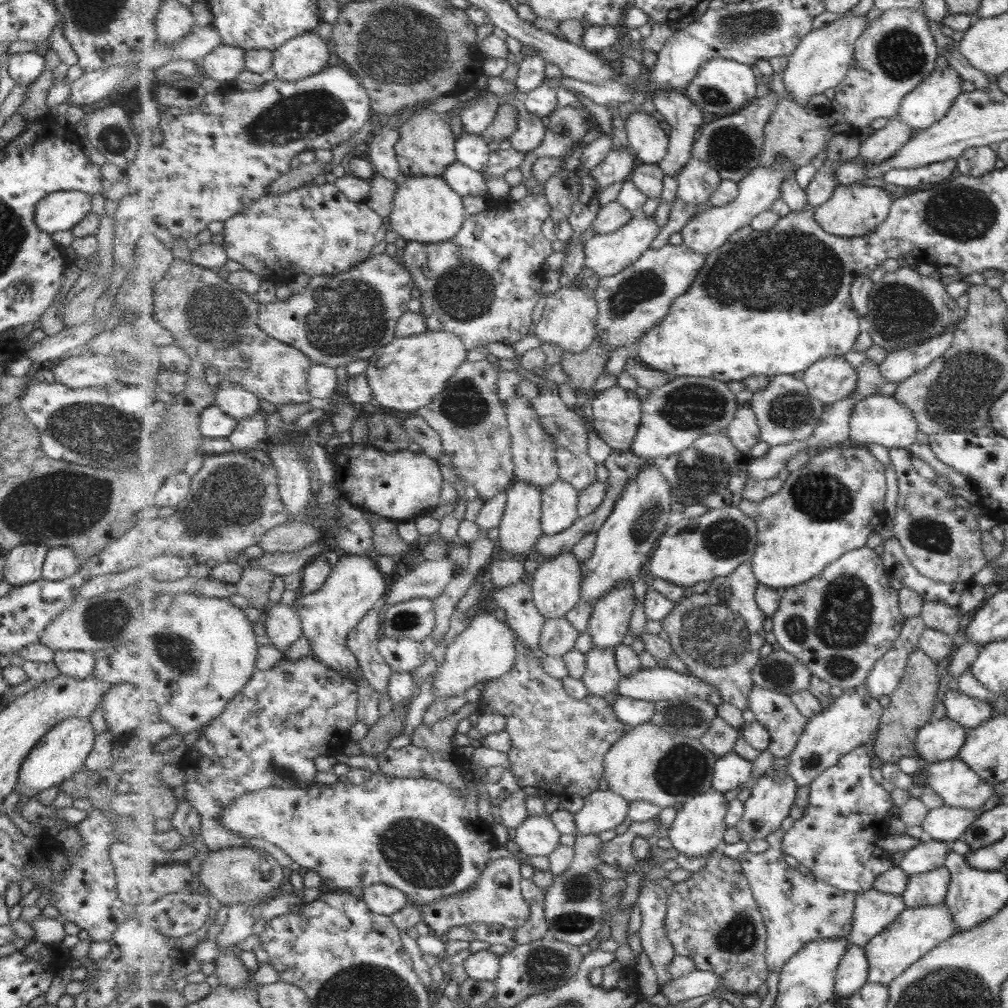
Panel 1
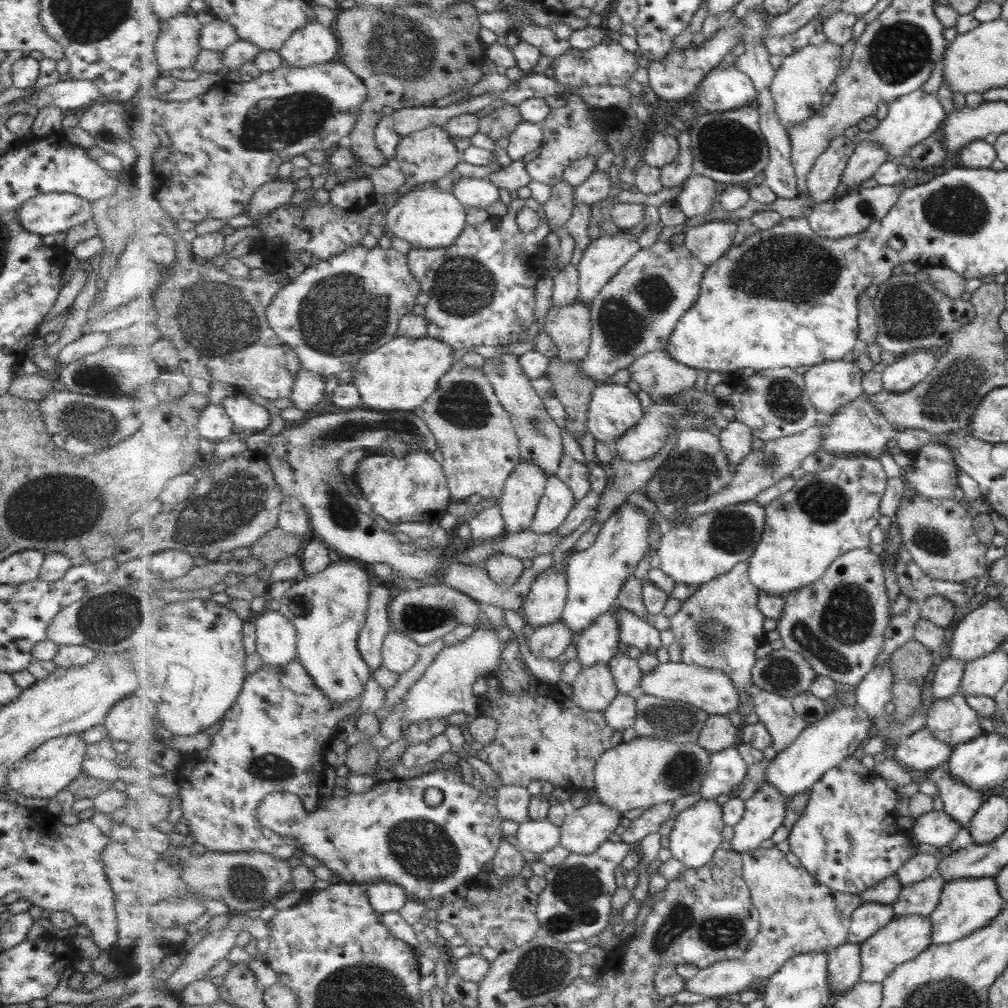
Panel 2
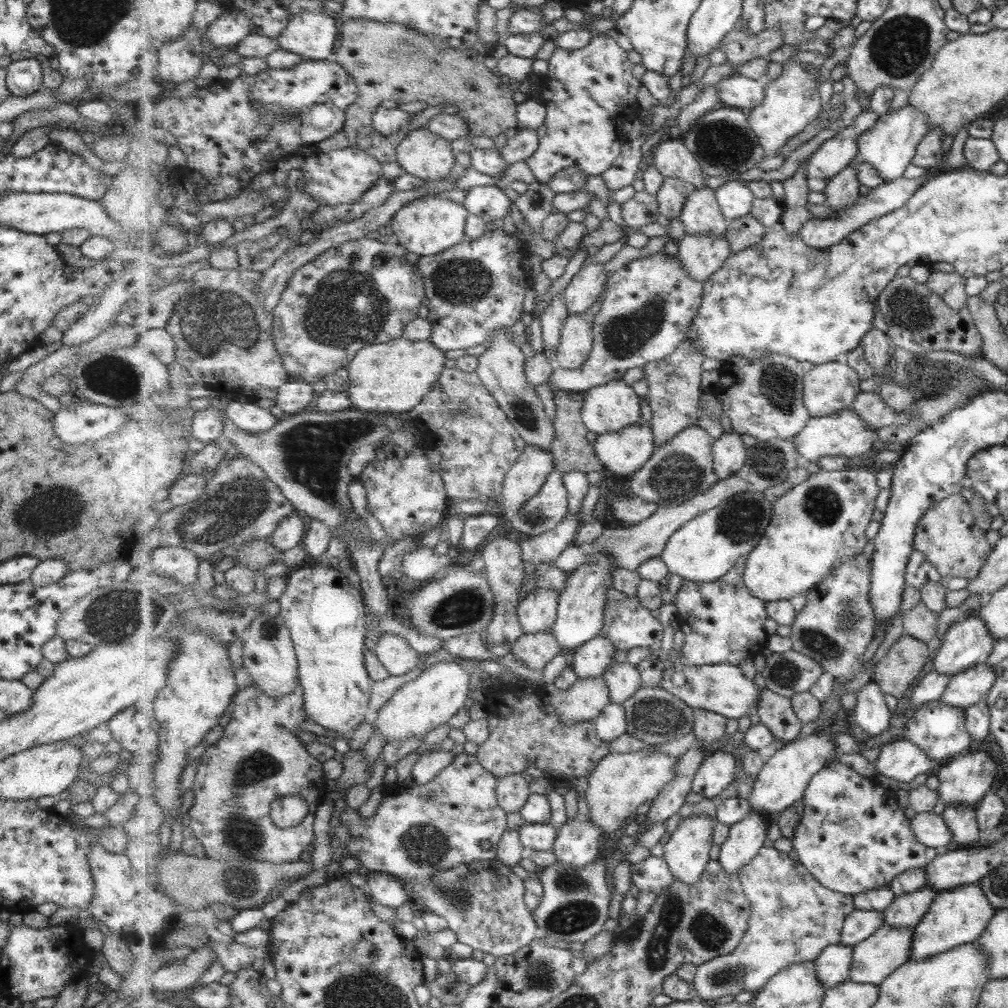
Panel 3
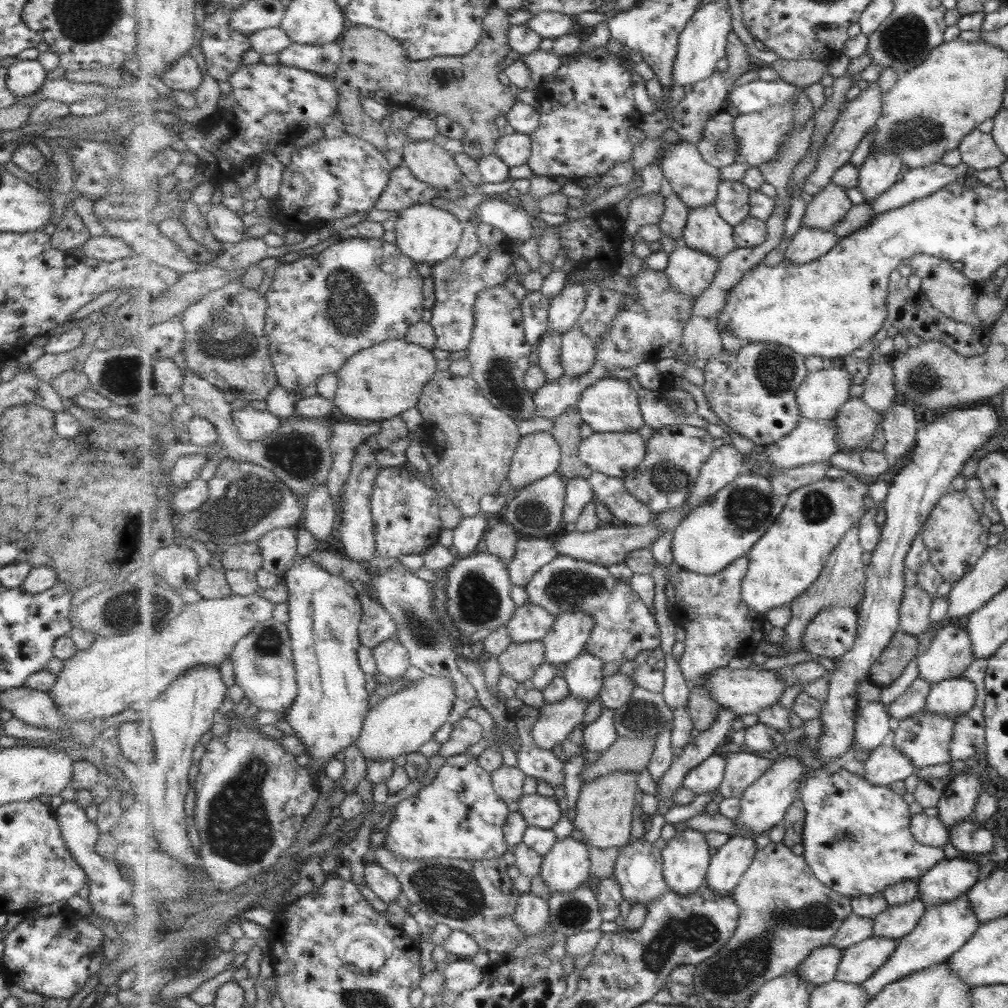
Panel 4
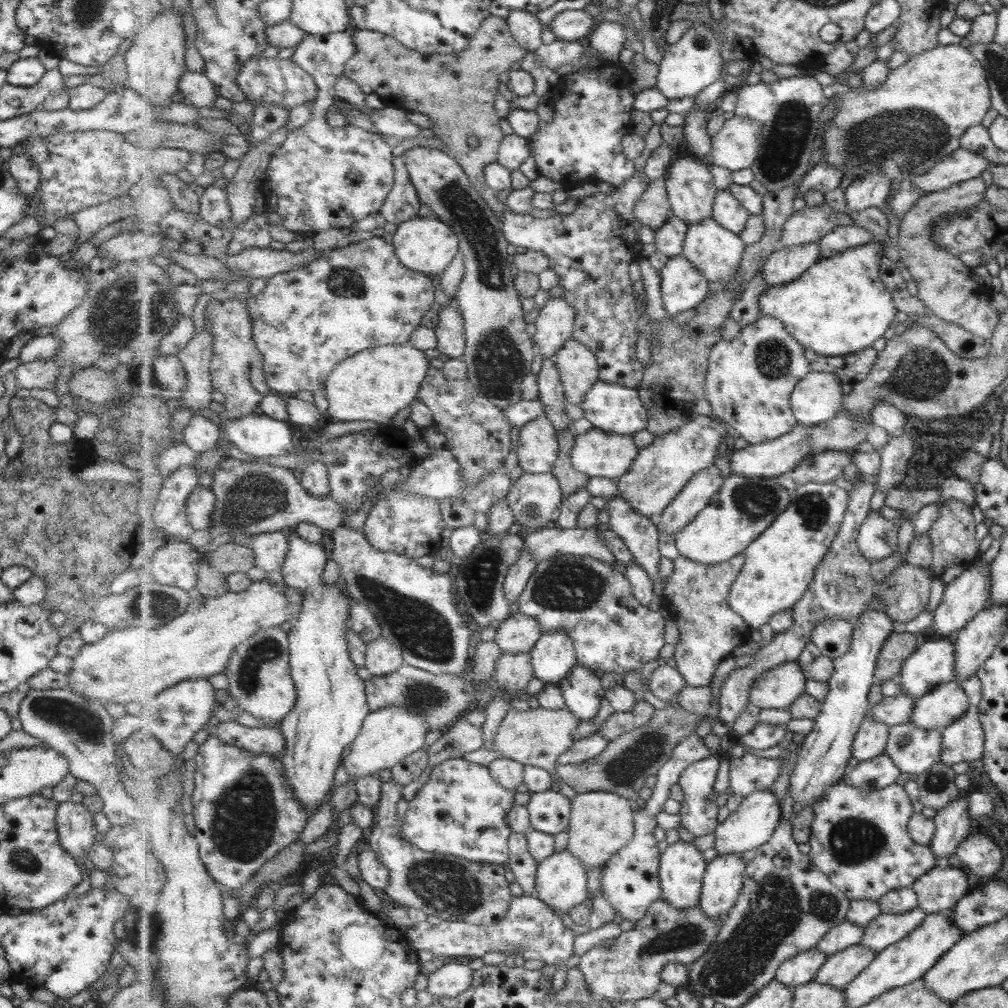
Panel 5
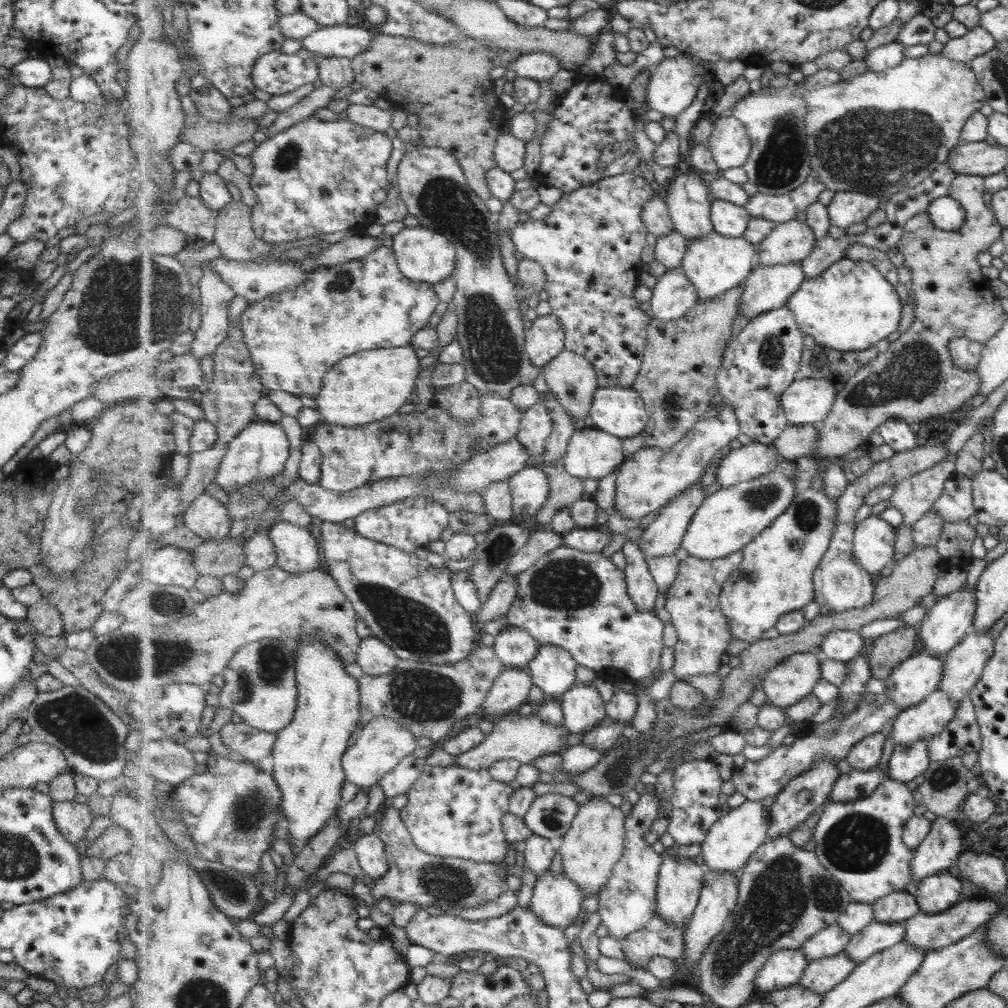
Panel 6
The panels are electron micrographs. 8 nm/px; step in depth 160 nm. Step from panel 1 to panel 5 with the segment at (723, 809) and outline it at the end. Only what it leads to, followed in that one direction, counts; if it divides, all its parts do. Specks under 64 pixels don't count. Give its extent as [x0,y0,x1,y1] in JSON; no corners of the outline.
[660,840,707,909]

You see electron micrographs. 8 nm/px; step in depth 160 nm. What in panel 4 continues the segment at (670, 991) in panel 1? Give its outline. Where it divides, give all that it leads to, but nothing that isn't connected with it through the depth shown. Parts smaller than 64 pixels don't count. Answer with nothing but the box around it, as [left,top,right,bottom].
[694,842,854,1002]

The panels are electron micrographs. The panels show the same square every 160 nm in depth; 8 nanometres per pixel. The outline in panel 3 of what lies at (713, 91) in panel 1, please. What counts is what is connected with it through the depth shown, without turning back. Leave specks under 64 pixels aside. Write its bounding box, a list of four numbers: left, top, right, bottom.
[718,75,766,109]

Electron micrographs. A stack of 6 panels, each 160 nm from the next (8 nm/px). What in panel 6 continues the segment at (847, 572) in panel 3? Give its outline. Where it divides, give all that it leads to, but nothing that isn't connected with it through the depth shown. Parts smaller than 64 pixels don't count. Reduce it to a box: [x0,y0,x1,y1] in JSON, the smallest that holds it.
[821,629,864,663]

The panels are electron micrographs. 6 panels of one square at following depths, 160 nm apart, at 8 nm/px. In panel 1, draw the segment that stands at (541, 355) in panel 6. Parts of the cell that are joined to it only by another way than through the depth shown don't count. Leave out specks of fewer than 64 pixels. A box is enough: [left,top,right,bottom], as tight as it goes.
[586,213,660,279]

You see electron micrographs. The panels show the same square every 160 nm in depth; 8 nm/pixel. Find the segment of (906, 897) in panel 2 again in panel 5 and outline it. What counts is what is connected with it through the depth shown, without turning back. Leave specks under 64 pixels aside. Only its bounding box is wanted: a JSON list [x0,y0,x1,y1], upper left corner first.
[861,907,927,953]

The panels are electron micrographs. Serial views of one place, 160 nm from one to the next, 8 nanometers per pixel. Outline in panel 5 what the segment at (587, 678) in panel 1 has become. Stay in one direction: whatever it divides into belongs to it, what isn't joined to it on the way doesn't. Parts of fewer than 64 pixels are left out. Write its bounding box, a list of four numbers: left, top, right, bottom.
[492,706,579,799]

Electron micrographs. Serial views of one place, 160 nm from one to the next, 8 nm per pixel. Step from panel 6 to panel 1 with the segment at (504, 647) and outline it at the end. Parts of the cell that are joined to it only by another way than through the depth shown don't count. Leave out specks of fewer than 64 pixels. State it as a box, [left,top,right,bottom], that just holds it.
[532,552,584,620]

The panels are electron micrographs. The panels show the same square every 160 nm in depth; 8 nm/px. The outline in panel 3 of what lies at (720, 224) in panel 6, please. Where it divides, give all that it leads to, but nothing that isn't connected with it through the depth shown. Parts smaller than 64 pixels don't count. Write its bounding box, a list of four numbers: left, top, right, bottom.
[715,180,756,221]

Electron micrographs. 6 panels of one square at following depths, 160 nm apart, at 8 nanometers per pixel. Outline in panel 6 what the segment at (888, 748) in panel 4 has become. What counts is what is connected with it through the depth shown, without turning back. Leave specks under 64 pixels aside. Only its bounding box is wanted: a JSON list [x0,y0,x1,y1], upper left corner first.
[831,767,885,802]

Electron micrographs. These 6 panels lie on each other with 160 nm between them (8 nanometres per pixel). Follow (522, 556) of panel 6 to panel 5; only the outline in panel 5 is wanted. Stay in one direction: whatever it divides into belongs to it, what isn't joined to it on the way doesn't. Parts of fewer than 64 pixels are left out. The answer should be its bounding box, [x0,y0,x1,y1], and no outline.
[526,527,615,564]

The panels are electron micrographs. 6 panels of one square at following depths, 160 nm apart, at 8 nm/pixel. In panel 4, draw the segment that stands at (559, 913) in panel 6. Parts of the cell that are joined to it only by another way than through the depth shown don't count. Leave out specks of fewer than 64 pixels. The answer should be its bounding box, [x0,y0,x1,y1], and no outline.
[541,838,591,893]

